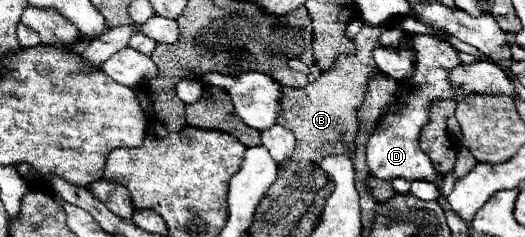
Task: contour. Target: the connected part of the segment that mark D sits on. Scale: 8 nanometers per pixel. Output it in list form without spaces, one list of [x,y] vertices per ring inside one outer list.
[[[414,35],[412,47],[416,51],[414,75],[406,81],[398,83],[398,103],[394,113],[386,113],[376,131],[370,135],[366,143],[366,163],[372,177],[392,181],[396,177],[416,181],[432,181],[440,187],[442,175],[432,167],[432,161],[422,153],[418,139],[420,131],[428,123],[428,113],[432,103],[442,99],[454,99],[454,87],[448,79],[450,69],[460,65],[460,53],[440,35]]]

